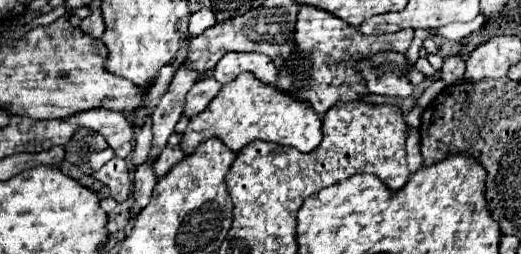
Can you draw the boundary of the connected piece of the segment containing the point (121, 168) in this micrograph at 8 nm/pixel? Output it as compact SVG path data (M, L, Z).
M110 159L98 173L94 173L94 179L98 179L100 183L104 183L110 193L112 199L116 203L124 203L130 195L132 189L132 181L130 181L130 173L128 173L128 165L124 159Z

